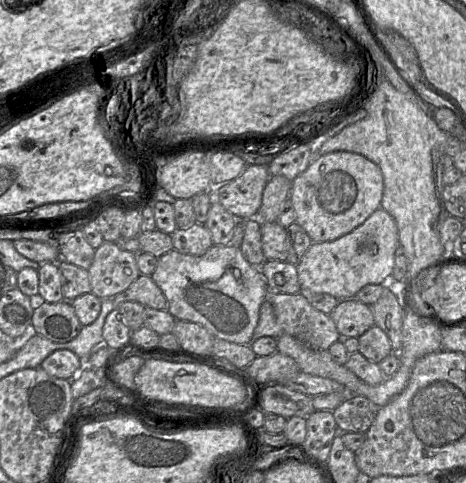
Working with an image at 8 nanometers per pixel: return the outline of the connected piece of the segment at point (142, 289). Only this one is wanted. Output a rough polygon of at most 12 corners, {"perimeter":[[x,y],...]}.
{"perimeter":[[142,274],[111,298],[114,309],[125,301],[167,310],[167,300],[151,276]]}

